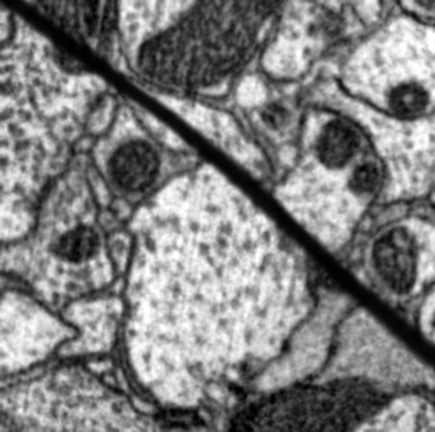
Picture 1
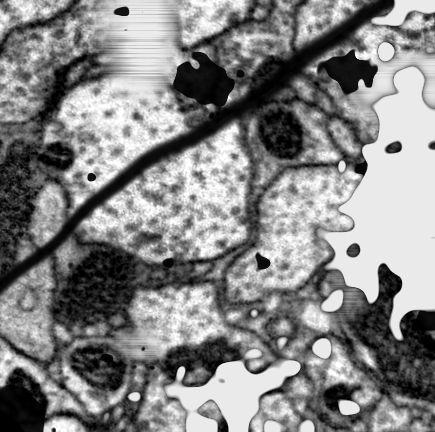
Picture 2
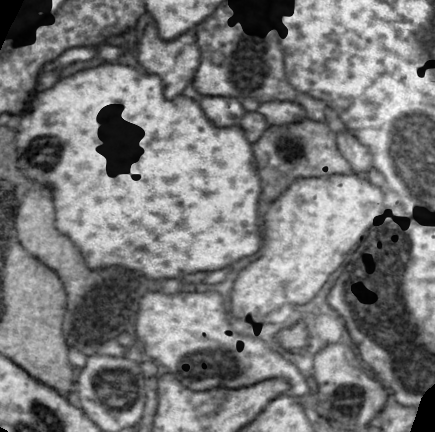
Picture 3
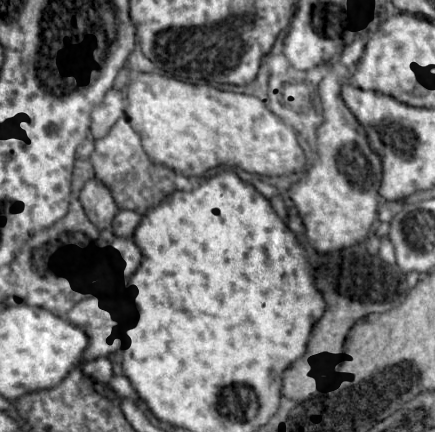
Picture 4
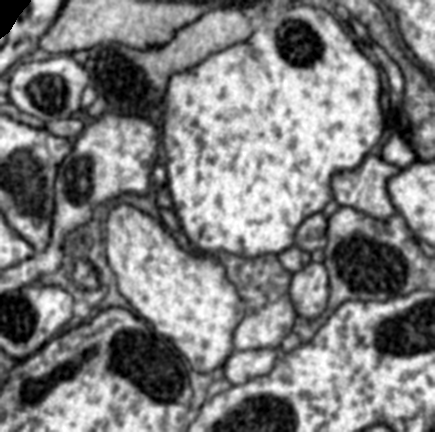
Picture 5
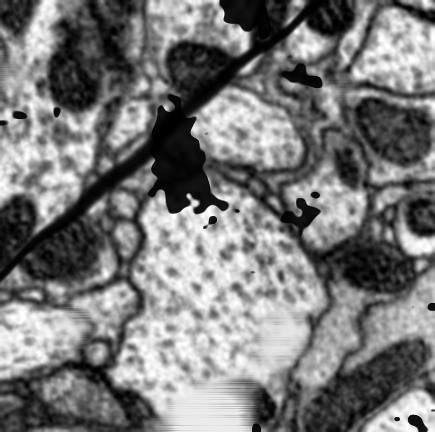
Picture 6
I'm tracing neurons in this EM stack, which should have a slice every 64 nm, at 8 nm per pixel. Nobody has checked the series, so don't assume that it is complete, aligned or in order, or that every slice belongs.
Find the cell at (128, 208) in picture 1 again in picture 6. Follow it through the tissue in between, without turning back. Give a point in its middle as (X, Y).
(124, 205)

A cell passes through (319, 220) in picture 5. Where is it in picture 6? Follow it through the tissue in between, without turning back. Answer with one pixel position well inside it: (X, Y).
(126, 238)

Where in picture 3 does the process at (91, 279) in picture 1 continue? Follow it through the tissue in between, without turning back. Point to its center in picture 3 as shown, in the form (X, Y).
(241, 56)

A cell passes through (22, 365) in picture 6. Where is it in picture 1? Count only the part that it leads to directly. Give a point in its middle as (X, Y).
(2, 336)

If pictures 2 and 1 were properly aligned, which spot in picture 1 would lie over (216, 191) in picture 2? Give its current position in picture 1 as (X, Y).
(218, 196)

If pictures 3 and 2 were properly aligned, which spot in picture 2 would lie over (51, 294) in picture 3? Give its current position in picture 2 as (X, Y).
(38, 276)

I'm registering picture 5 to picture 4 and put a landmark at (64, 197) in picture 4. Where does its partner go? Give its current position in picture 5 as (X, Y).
(336, 315)

